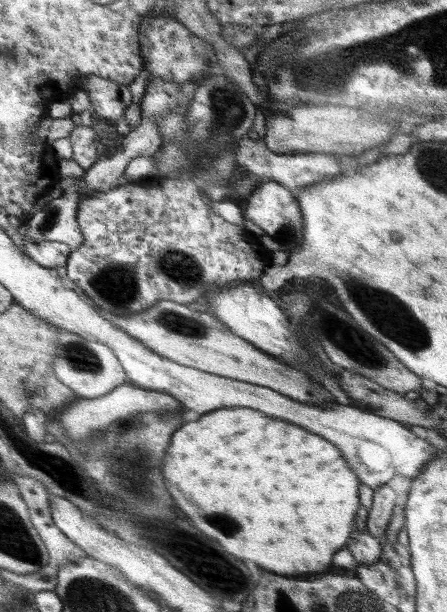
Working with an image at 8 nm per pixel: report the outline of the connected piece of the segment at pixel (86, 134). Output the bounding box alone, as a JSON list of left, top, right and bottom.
[68,122,100,171]

